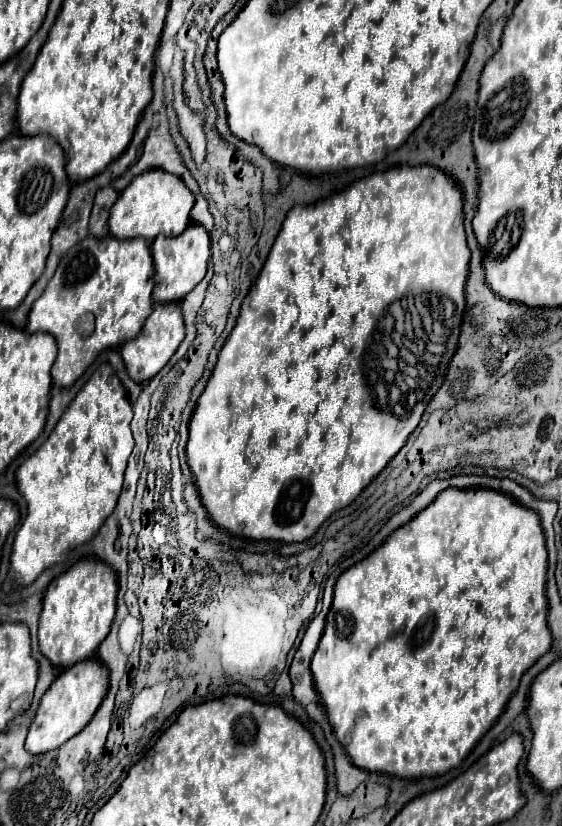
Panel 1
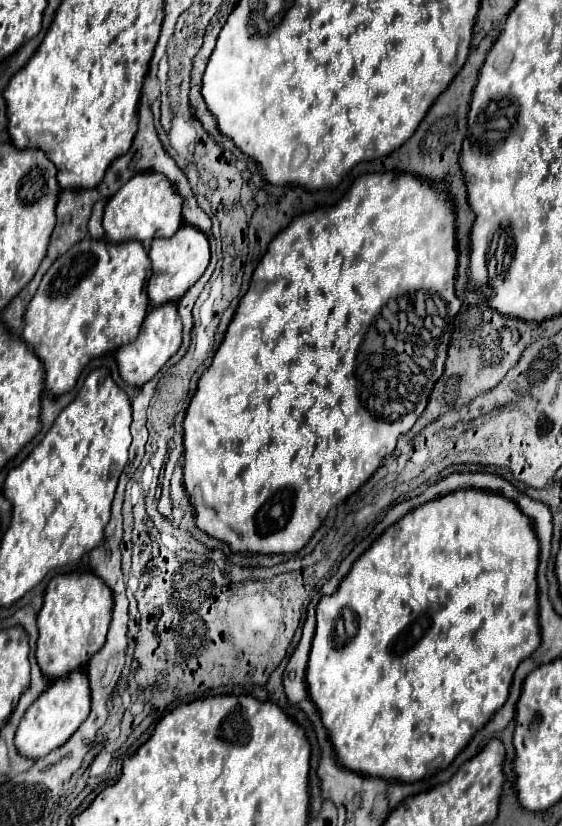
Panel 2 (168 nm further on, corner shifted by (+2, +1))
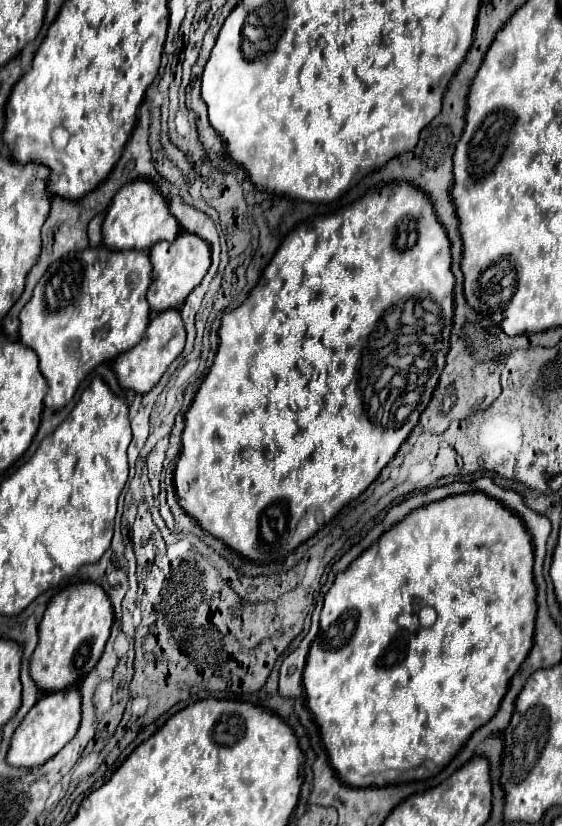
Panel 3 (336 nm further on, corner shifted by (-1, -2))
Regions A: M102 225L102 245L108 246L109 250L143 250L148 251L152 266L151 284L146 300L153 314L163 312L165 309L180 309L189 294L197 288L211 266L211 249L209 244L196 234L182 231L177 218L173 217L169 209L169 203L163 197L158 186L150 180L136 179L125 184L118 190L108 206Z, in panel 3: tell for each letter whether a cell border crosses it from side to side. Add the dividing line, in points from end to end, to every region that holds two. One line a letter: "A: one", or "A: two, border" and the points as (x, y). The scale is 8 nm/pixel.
A: two, border (181, 230), (170, 241), (157, 241), (149, 251)

